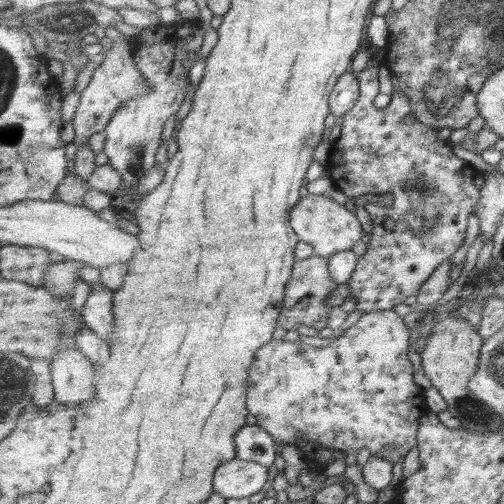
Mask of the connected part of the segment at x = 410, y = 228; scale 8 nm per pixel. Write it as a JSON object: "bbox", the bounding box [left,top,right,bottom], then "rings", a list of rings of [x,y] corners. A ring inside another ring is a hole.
{"bbox":[325,62,483,313],"rings":[[[371,62],[357,74],[360,97],[356,105],[343,116],[342,133],[334,141],[331,158],[325,169],[336,189],[342,191],[349,200],[366,194],[393,196],[391,206],[379,206],[373,202],[364,206],[372,218],[371,240],[365,254],[358,257],[357,268],[348,283],[349,297],[357,299],[355,308],[363,313],[391,310],[397,304],[403,304],[407,296],[418,294],[445,259],[451,258],[463,246],[467,238],[469,216],[475,213],[483,190],[483,180],[477,180],[467,170],[467,162],[453,154],[452,144],[448,140],[441,140],[435,127],[416,119],[411,100],[403,89],[392,92],[385,108],[373,105],[375,96],[379,94],[379,67],[379,63]],[[385,220],[395,223],[393,229],[387,229]]]}

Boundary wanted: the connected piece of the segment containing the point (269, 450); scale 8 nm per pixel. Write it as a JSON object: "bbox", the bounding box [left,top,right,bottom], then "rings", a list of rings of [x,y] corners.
{"bbox":[236,425,278,468],"rings":[[[245,425],[236,434],[237,456],[243,460],[258,462],[267,468],[275,464],[278,442],[259,425]]]}

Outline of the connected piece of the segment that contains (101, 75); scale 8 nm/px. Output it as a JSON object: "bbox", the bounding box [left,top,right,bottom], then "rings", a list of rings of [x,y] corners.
{"bbox":[73,35,154,148],"rings":[[[128,35],[113,41],[112,47],[106,52],[104,61],[95,69],[89,84],[81,92],[81,104],[73,122],[76,130],[74,144],[78,148],[88,146],[89,138],[93,134],[105,131],[113,113],[124,102],[154,91],[137,68],[133,49],[129,44],[131,44],[131,38]]]}

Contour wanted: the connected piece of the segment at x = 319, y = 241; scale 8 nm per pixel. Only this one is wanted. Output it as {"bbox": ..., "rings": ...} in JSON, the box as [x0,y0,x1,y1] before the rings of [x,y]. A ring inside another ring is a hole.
{"bbox":[290,193,363,258],"rings":[[[310,193],[301,198],[301,202],[291,210],[290,221],[300,240],[311,244],[316,254],[325,258],[341,251],[351,250],[353,244],[359,242],[363,234],[357,216],[351,214],[345,206],[325,196]]]}

